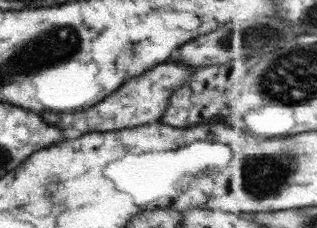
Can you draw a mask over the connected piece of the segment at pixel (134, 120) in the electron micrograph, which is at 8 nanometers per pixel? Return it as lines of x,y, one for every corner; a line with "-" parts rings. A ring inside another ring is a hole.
167,61
143,71
139,76
128,78
123,83
124,87
117,87
112,93
104,96
102,105
96,103
92,111
88,107
78,113
62,113
62,115
48,113
48,125
58,127
58,129
74,129
80,133
88,133
88,131
112,131
112,129
124,129
158,122
164,113
170,94
182,83
188,81
193,71
194,69
189,65

